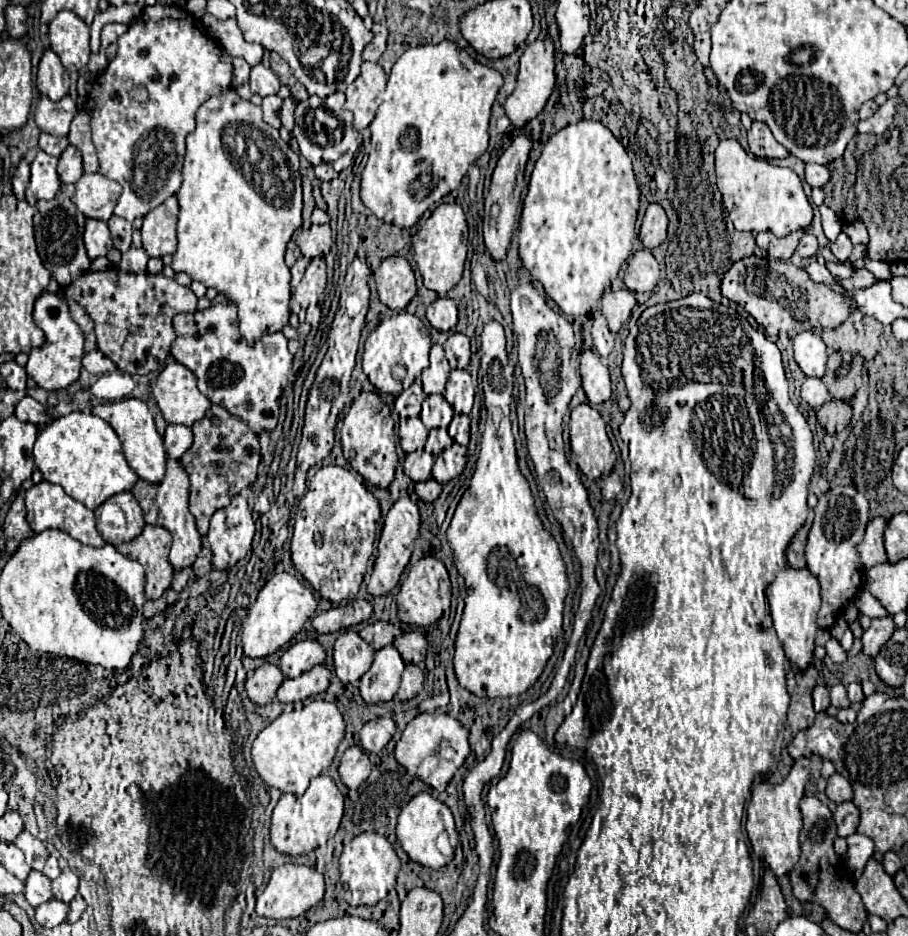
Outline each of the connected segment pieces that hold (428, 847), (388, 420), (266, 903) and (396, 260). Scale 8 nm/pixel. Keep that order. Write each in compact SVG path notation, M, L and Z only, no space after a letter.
M427 792L417 794L415 798L411 798L411 802L401 810L399 822L397 822L397 840L399 840L401 848L407 852L407 856L413 862L417 862L425 868L431 868L431 870L443 868L449 862L449 858L437 848L437 838L441 834L447 834L447 838L451 842L451 848L457 846L457 830L455 830L451 810Z
M363 392L351 406L341 428L343 456L349 460L351 468L359 472L367 484L377 488L389 488L397 468L395 452L395 422L387 404L379 398L377 392Z
M283 864L271 872L269 884L263 890L263 894L257 896L257 906L255 912L265 918L275 918L275 920L285 920L285 918L297 918L315 904L323 900L325 892L325 882L323 874L319 874L315 868L309 866L299 866L299 864Z
M401 256L385 258L375 274L375 282L381 302L391 310L403 310L417 292L413 270Z

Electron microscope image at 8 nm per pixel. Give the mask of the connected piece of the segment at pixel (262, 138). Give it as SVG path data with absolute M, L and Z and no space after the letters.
M235 90L225 92L221 96L213 96L209 98L197 112L197 128L193 134L187 136L187 154L185 154L185 164L183 164L183 184L177 192L179 198L179 226L177 226L177 252L173 254L173 270L175 272L185 272L187 276L191 276L191 280L197 280L201 284L205 284L207 288L215 288L219 294L223 294L227 298L227 302L233 302L237 306L237 320L239 320L239 332L241 336L249 342L249 346L253 346L263 334L273 334L283 330L283 326L289 324L289 300L291 300L291 272L285 264L285 250L287 244L291 240L291 236L295 234L295 230L301 228L301 206L303 206L303 198L301 198L301 174L299 174L299 156L289 148L289 144L279 136L279 132L275 128L271 128L269 124L263 122L261 118L261 106L251 104L249 100L243 100L237 96Z

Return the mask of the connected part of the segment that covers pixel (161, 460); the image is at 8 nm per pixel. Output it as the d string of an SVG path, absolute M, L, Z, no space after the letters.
M123 398L119 402L107 402L107 404L101 404L101 406L95 406L93 408L93 414L107 420L113 430L117 432L121 444L123 444L123 454L129 462L129 468L137 474L139 480L143 482L149 482L149 484L155 484L155 482L161 482L163 476L165 476L165 462L167 462L167 454L165 454L165 448L163 448L163 438L157 432L155 428L155 422L153 422L153 416L147 408L147 404L139 398Z

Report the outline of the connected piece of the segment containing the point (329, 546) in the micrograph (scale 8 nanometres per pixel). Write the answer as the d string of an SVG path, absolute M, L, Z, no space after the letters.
M323 466L321 470L315 472L315 476L309 482L309 490L303 496L303 500L299 502L297 512L295 512L291 558L293 558L295 568L313 586L313 590L317 594L321 594L321 598L325 598L329 602L341 602L341 600L351 600L357 596L359 586L365 576L365 564L373 550L379 518L381 518L379 502L367 490L367 486L363 484L363 480L357 474L353 474L351 470L345 470L341 466Z

